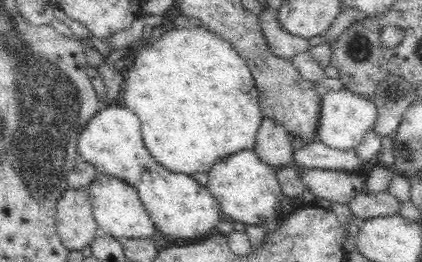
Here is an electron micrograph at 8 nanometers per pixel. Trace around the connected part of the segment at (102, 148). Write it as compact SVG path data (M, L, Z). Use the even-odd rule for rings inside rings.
M104 105L80 134L77 150L79 158L92 163L98 174L114 176L134 186L157 231L162 231L164 235L170 235L174 239L192 239L199 235L204 237L212 233L212 229L215 231L216 226L224 219L220 204L207 186L198 184L191 175L168 170L152 158L143 141L140 119L123 105Z

